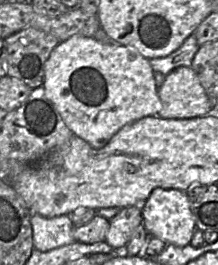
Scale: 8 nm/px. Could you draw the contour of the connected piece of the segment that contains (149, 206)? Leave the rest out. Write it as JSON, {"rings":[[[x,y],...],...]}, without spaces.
{"rings":[[[155,188],[140,204],[140,209],[150,237],[157,237],[167,245],[190,243],[196,225],[186,192]]]}

